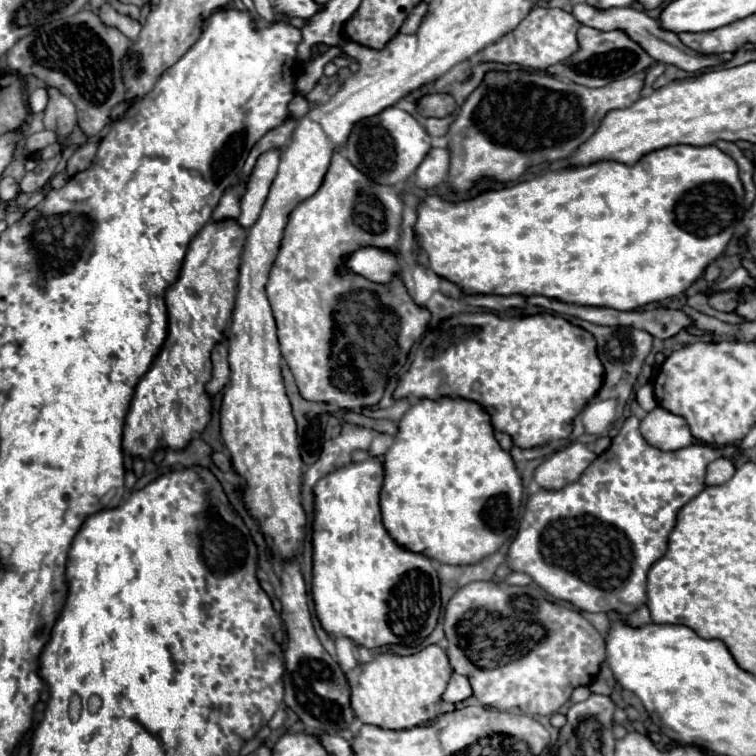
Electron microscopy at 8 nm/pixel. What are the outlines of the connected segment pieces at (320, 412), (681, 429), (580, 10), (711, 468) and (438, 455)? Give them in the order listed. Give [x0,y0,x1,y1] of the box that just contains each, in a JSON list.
[[283,363,331,465],[641,407,693,451],[573,3,733,73],[705,457,735,487],[383,397,523,565]]

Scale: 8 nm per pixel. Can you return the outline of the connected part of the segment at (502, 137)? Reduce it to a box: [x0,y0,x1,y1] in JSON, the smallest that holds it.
[447,69,645,191]

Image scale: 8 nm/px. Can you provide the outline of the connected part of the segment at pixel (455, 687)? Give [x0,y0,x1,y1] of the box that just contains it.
[443,673,473,703]

